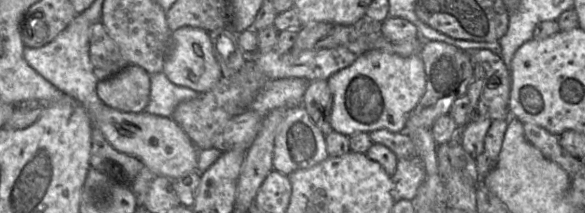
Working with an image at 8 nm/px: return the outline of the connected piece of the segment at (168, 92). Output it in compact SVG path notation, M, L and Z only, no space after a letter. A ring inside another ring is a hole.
M164 72L150 75L150 81L150 101L144 110L149 114L172 118L178 104L199 95L195 90L172 83Z

